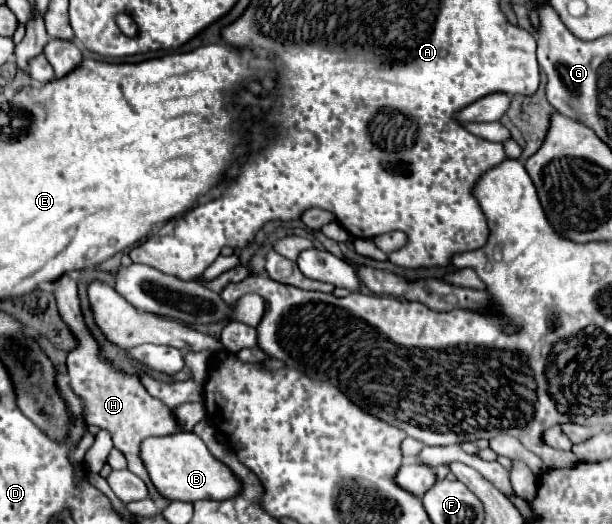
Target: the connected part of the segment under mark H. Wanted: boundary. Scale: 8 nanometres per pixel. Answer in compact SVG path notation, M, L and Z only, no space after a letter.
M64 274L58 280L54 280L52 286L54 286L58 312L80 342L78 348L68 354L66 366L68 366L68 384L70 384L72 392L82 400L82 406L84 406L84 410L82 410L84 422L108 430L112 434L114 446L126 456L128 470L132 470L136 476L140 476L146 482L152 500L156 500L160 504L162 502L168 504L168 500L158 496L154 486L150 486L150 478L146 478L146 468L142 466L142 462L138 458L138 444L150 436L176 434L178 422L174 422L172 410L162 406L162 402L158 402L156 398L152 398L136 376L128 376L124 372L114 370L102 356L98 356L98 352L100 352L98 344L90 336L90 332L82 320L82 314L80 314L80 300L78 300L78 288L76 288L74 278L70 278L70 274Z

